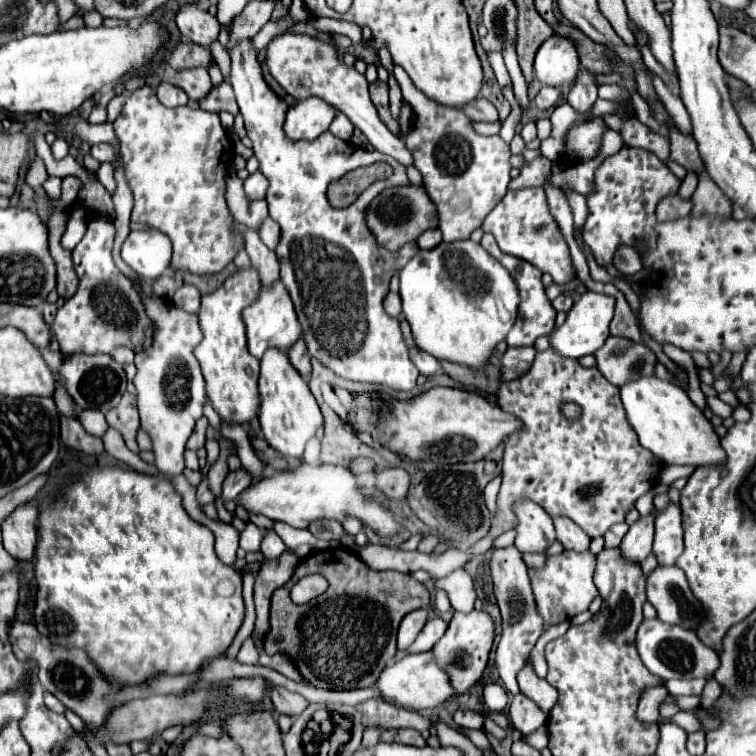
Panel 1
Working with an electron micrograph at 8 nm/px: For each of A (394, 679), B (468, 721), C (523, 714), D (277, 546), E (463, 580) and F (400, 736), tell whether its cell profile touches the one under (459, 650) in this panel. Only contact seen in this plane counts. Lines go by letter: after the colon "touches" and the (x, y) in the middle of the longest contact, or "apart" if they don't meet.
A: touches (445, 672)
B: apart
C: apart
D: apart
E: touches (463, 612)
F: apart

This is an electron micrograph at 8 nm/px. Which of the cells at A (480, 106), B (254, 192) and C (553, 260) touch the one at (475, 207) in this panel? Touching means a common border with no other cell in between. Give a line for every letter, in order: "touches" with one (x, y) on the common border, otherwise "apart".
A: touches (466, 114)
B: apart
C: touches (493, 208)

